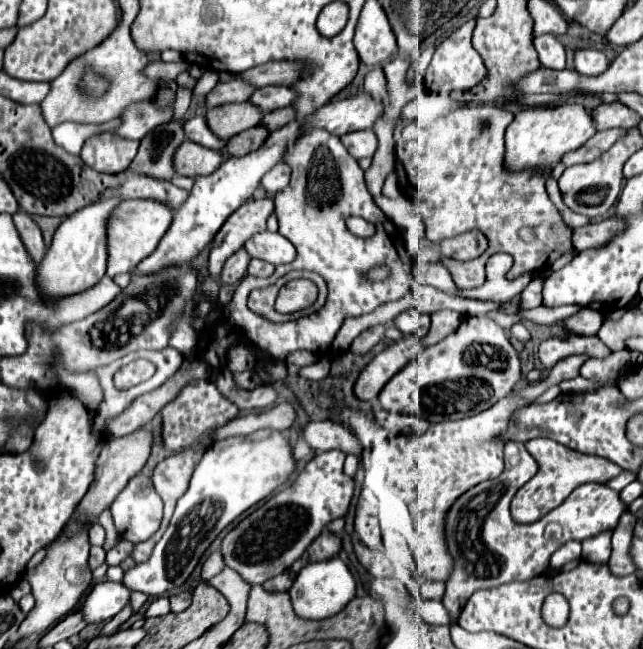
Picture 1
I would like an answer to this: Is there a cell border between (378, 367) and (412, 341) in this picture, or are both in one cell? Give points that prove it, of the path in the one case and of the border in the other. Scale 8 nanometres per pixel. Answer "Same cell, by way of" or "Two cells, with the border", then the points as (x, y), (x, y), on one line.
Same cell, by way of (377, 366)

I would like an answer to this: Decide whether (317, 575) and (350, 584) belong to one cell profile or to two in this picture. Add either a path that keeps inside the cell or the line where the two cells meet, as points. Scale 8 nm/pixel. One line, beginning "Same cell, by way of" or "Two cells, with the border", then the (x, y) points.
Same cell, by way of (334, 571)

